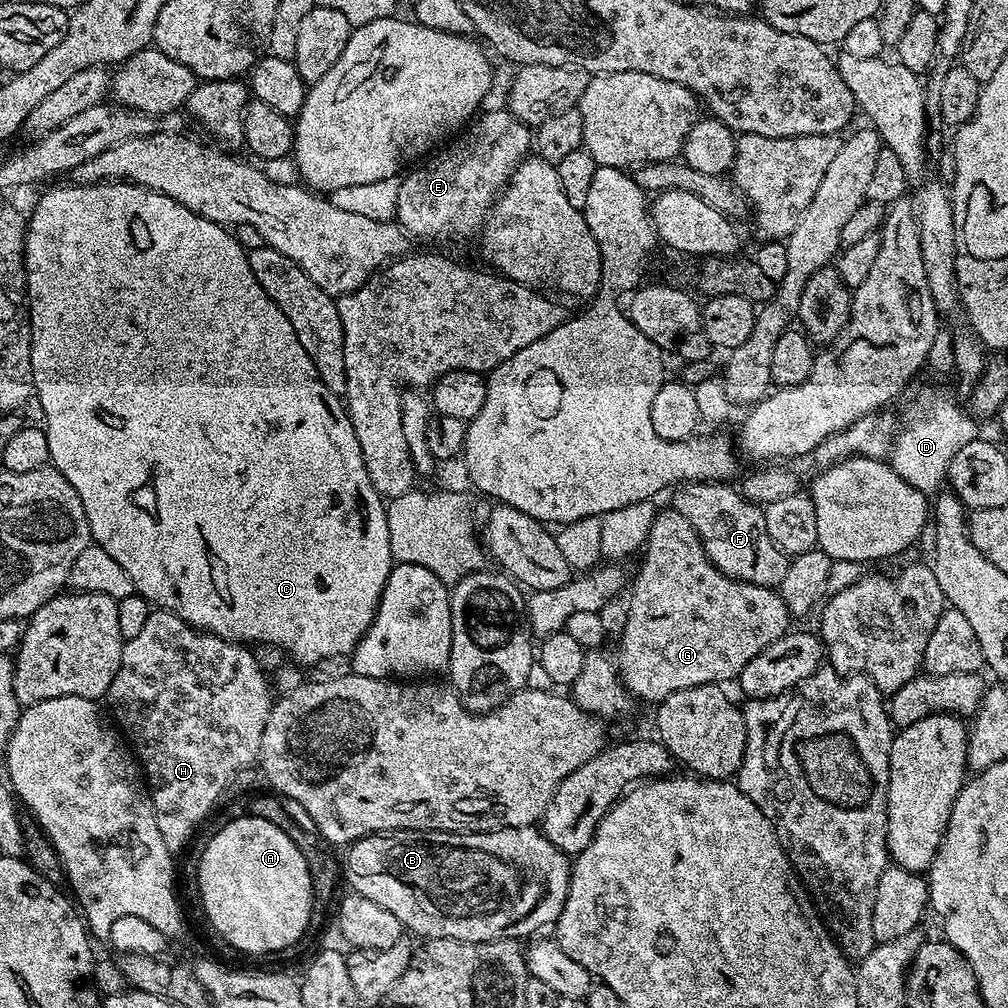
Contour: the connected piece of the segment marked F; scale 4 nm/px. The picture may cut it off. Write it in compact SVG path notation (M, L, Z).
M694 480L679 485L672 494L671 507L694 526L710 562L719 572L754 586L779 589L790 557L766 534L761 505L750 502L728 482Z

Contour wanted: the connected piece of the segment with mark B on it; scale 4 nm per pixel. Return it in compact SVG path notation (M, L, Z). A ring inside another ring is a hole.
M530 826L530 827L516 827L516 828L500 828L500 829L489 829L489 830L473 830L473 831L470 831L470 832L409 832L409 831L407 831L407 830L393 830L393 831L391 831L391 832L374 832L374 833L372 833L372 835L371 835L371 836L364 836L364 837L362 837L362 839L361 839L361 840L357 840L357 841L355 841L355 843L353 843L353 844L352 844L352 845L351 845L351 847L349 847L349 848L348 848L348 849L347 849L347 852L348 852L348 884L349 884L349 885L348 885L348 886L347 886L347 887L348 887L348 888L349 888L349 889L351 889L351 891L353 891L353 892L357 892L357 893L358 893L358 894L362 894L362 895L363 895L363 896L365 896L365 897L366 897L366 898L370 898L370 902L378 902L378 906L382 906L382 907L383 907L383 908L384 908L384 909L386 909L386 910L390 910L390 914L394 914L394 918L398 918L398 922L402 922L402 923L403 923L403 924L404 924L404 926L405 926L405 929L407 929L407 931L408 931L408 932L409 932L409 933L412 933L412 934L415 934L415 935L416 935L416 936L417 936L417 937L419 937L419 936L418 936L418 935L420 935L420 938L427 938L427 939L430 939L430 940L465 940L465 941L466 941L466 942L478 942L478 941L479 941L479 940L515 940L515 939L517 939L517 938L525 938L525 937L524 937L524 936L528 936L528 935L529 935L529 936L528 936L528 937L531 937L531 936L532 936L532 935L533 935L533 934L536 934L536 933L532 933L532 934L531 934L531 932L536 932L536 931L538 931L538 930L539 930L539 928L544 928L544 927L546 927L546 926L547 926L547 924L548 924L548 927L549 927L549 926L552 926L552 925L555 925L555 922L556 922L556 920L557 920L557 918L558 918L558 917L560 917L560 914L561 914L561 912L562 912L562 906L564 906L564 905L565 905L565 900L566 900L566 894L567 894L567 893L568 893L568 892L569 892L569 878L570 878L570 876L571 876L571 859L570 859L570 858L569 858L569 857L568 857L568 856L567 856L567 855L565 855L565 853L564 853L564 852L560 852L560 851L559 851L559 850L557 850L557 848L556 848L556 847L555 847L555 846L554 846L554 845L552 845L552 843L550 843L550 842L549 842L549 840L548 840L548 839L547 839L547 838L546 838L546 837L544 837L544 834L543 834L543 831L542 831L542 830L541 830L541 829L540 829L540 828L539 828L539 827L536 827L536 826Z

